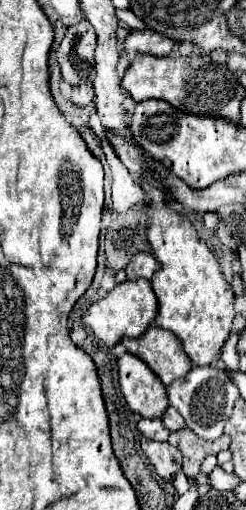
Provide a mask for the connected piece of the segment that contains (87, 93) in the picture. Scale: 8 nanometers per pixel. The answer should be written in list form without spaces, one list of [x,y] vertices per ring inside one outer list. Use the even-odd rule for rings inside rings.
[[[85,83],[85,85],[81,85],[81,87],[73,87],[69,99],[71,99],[75,105],[79,105],[79,107],[85,107],[85,105],[93,103],[93,99],[95,99],[95,95],[93,95],[93,85],[91,85],[91,83]]]

